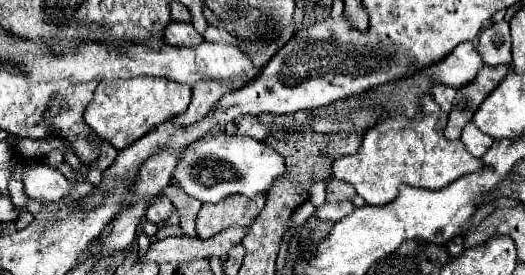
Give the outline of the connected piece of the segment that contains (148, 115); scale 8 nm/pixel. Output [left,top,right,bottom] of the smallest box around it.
[84,76,192,150]

